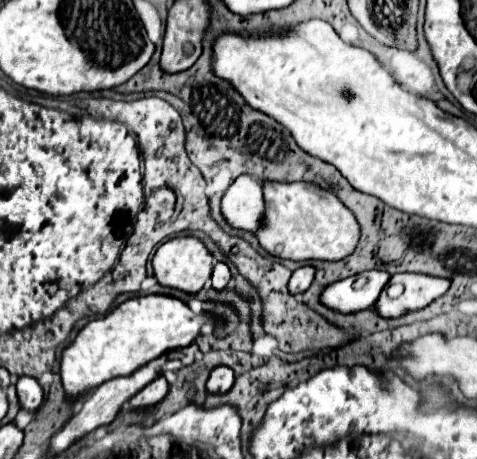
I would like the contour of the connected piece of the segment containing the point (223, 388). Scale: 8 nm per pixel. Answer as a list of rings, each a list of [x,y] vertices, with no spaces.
[[[216,366],[208,378],[208,392],[228,392],[234,384],[234,372],[228,366]]]

